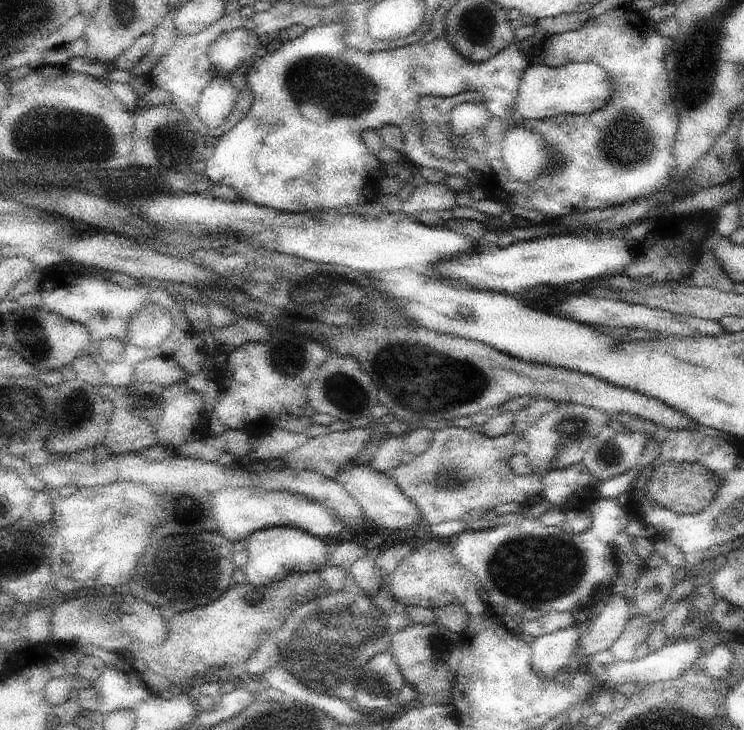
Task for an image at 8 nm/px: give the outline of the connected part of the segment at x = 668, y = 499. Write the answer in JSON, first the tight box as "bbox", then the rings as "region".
{"bbox":[645,460,720,513],"region":[[[664,460],[654,467],[652,480],[647,484],[645,498],[648,502],[657,502],[677,513],[702,512],[714,498],[720,479],[710,469],[700,463]]]}

